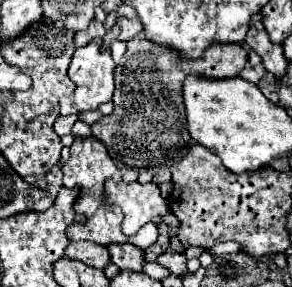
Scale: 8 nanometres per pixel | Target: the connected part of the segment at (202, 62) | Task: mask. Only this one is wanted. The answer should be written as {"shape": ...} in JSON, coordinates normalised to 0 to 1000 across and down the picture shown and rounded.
{"shape":[[[469,115],[442,150],[414,220],[394,240],[394,380],[380,401],[346,408],[312,436],[318,477],[346,484],[387,561],[428,582],[517,589],[592,575],[654,512],[654,470],[634,422],[634,366],[620,338],[627,275],[647,254],[682,254],[723,275],[812,268],[846,226],[839,157],[723,157],[682,213],[613,213],[599,171],[558,171],[503,143],[490,115]]]}

